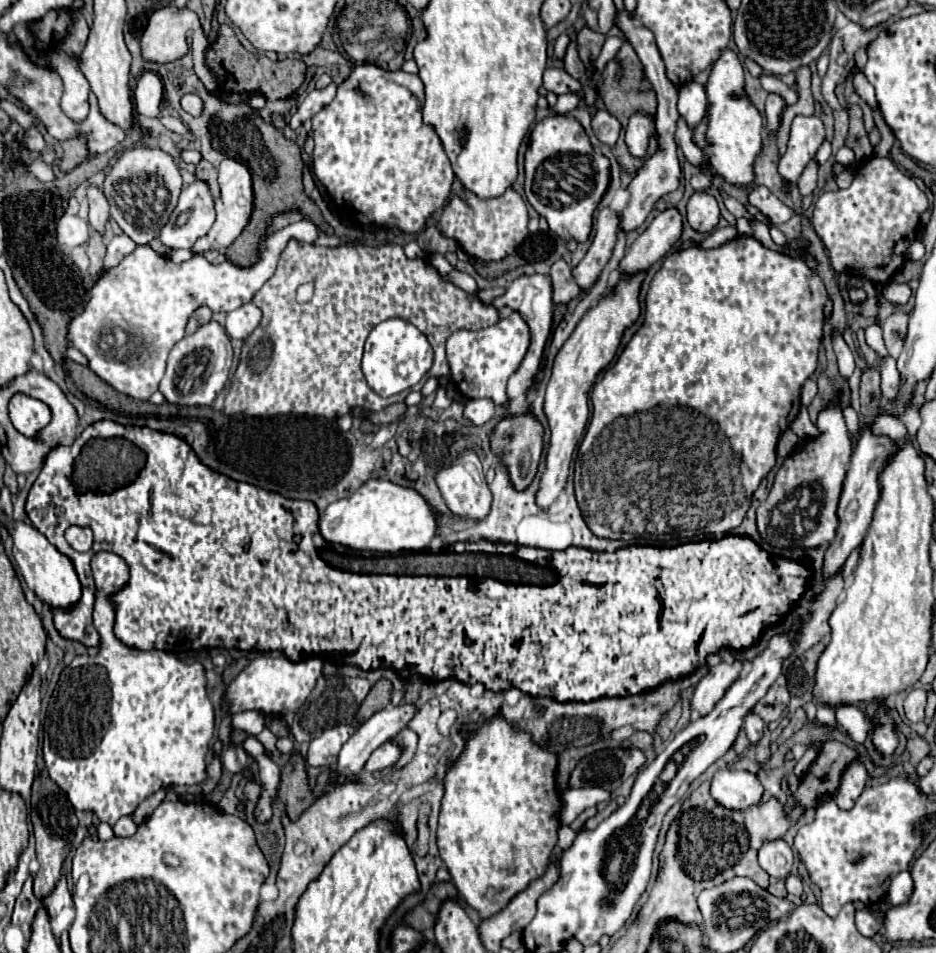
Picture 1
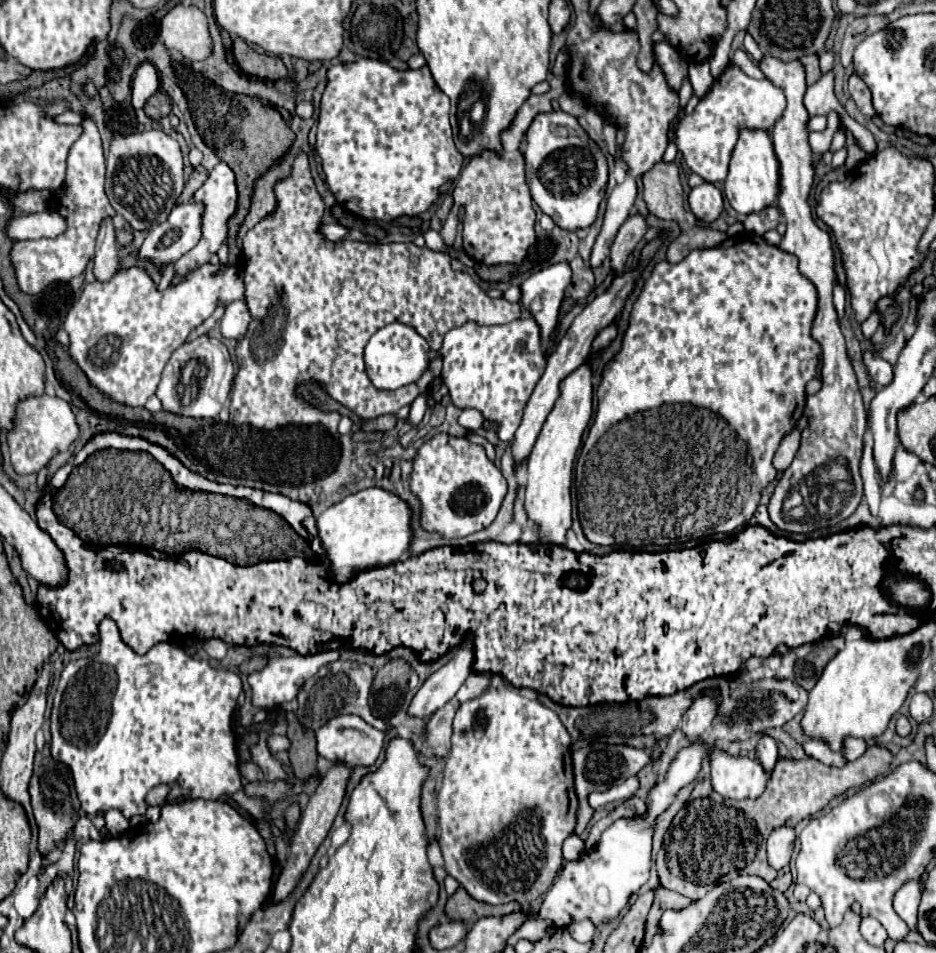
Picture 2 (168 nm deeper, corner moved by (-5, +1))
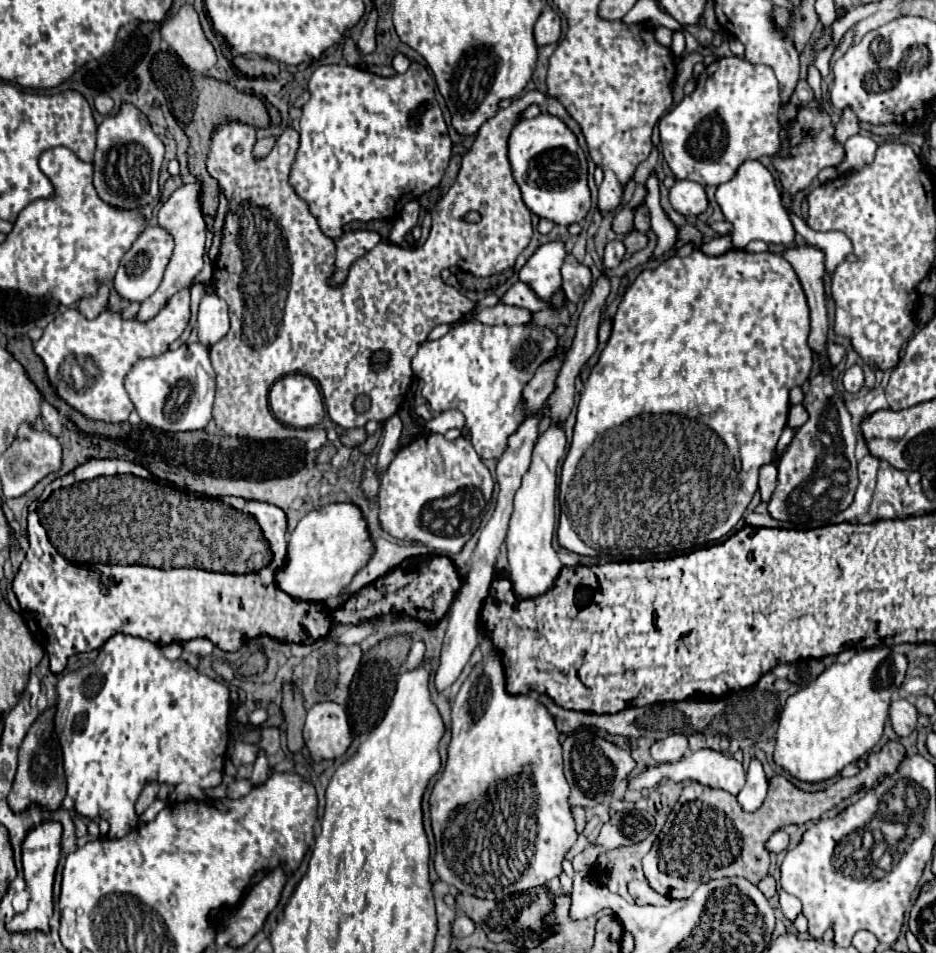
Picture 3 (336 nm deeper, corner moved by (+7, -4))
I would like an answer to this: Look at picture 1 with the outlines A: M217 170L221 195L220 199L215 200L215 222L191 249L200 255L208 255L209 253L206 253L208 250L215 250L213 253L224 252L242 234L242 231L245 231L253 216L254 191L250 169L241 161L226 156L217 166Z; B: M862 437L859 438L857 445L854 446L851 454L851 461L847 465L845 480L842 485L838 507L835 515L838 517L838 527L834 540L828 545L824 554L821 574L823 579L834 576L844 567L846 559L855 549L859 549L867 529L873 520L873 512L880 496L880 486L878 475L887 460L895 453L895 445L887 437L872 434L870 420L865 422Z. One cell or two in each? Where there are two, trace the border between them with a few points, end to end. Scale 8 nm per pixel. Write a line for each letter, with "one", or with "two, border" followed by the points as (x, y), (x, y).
A: one
B: one

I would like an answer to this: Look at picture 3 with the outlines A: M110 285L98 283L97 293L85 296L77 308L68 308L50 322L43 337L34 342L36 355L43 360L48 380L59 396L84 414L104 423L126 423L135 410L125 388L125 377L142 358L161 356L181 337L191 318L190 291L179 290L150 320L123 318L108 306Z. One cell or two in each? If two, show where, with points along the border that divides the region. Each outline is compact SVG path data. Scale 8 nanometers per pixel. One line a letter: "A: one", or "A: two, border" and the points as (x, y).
A: two, border (107, 306), (93, 318), (87, 318), (76, 309)

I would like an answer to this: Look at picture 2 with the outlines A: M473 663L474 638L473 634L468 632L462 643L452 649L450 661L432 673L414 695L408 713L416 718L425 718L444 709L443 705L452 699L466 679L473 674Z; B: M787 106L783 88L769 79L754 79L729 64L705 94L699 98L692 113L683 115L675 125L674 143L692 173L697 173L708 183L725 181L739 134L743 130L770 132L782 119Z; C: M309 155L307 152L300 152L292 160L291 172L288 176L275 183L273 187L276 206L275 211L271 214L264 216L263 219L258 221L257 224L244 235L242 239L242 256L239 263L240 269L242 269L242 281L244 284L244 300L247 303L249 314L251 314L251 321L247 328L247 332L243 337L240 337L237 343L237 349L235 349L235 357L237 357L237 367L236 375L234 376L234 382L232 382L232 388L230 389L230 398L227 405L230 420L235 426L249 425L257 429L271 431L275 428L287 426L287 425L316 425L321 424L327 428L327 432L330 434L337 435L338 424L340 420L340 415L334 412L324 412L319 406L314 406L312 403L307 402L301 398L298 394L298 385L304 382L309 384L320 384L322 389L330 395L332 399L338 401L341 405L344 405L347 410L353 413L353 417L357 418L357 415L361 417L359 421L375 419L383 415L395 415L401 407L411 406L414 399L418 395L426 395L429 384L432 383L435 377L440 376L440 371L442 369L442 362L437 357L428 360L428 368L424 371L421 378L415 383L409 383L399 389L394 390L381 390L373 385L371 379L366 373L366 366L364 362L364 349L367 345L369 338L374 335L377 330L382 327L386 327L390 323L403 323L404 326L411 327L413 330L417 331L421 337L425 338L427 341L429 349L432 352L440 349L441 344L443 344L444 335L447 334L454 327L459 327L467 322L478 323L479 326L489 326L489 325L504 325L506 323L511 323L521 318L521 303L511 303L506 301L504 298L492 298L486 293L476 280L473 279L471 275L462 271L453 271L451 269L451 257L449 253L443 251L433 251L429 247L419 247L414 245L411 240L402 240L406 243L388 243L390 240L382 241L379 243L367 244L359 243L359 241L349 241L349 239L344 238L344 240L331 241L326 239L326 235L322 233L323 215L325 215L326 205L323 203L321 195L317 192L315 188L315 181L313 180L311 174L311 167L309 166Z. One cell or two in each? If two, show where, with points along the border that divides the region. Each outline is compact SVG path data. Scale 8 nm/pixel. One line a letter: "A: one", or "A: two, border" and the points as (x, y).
A: one
B: one
C: one

